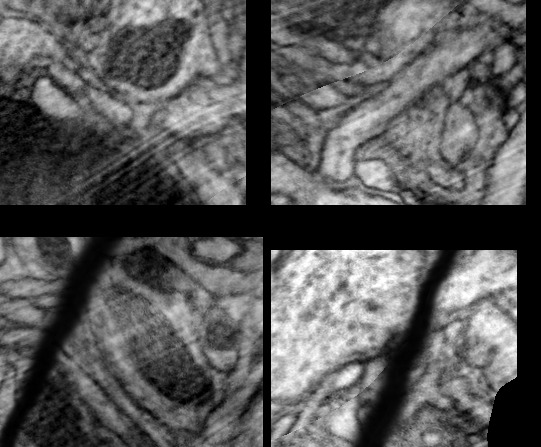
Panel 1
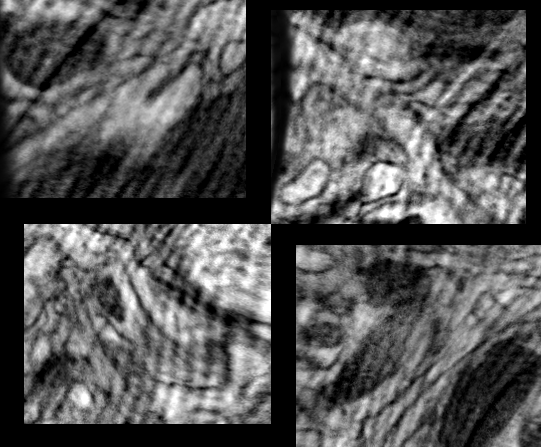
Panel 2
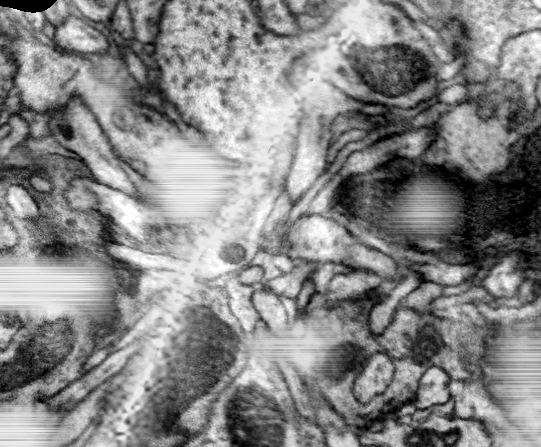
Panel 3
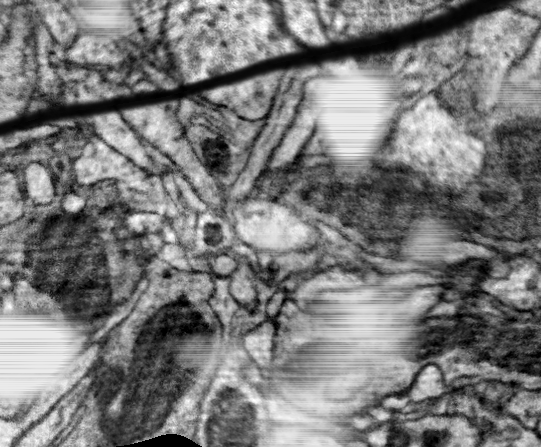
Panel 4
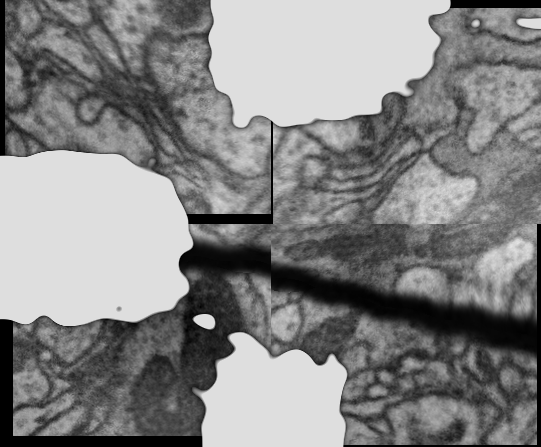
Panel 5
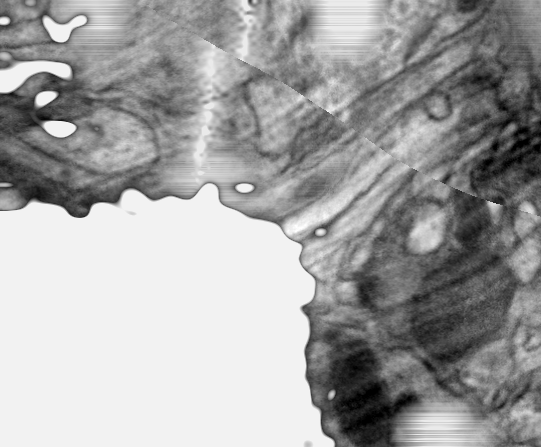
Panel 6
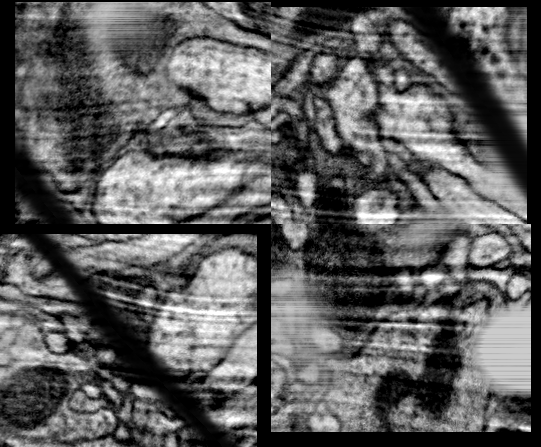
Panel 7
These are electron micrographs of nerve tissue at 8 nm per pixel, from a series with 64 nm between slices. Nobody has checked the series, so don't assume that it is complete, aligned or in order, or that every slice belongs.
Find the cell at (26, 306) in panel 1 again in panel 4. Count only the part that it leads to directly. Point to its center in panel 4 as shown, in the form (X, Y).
(223, 265)

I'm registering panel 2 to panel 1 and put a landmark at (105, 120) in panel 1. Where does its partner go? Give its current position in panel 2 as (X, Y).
(99, 128)

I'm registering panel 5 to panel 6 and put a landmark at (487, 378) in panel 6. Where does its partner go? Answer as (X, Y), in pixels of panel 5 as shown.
(67, 338)

